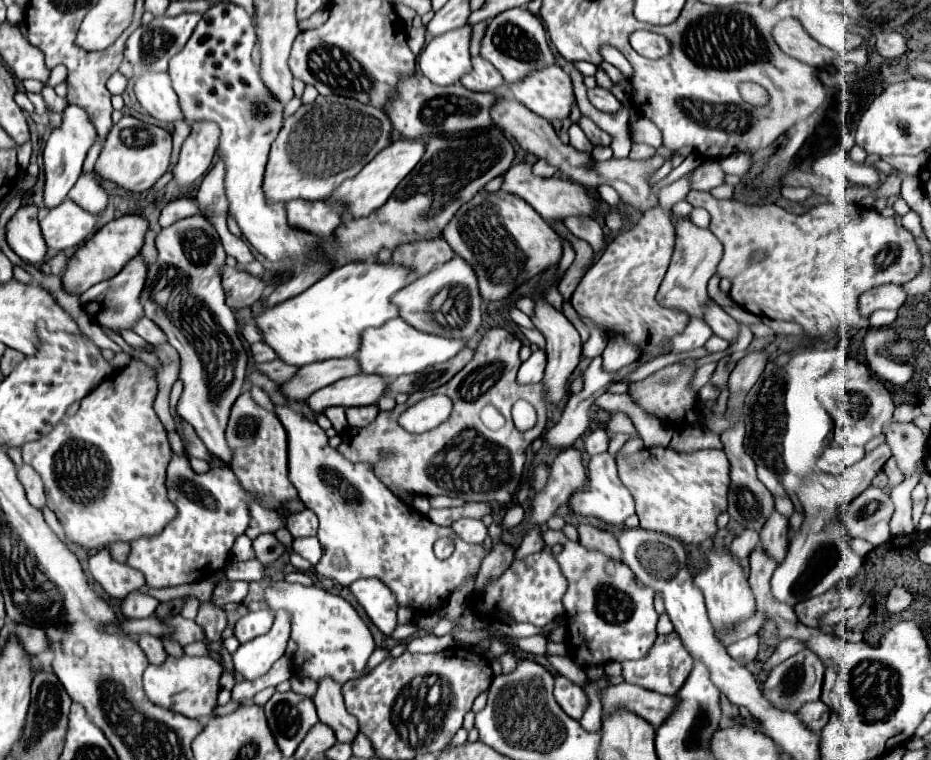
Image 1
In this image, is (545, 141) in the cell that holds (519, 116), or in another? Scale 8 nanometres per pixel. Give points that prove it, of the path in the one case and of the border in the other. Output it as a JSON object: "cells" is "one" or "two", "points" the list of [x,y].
{"cells":"one","points":[[534,126]]}

